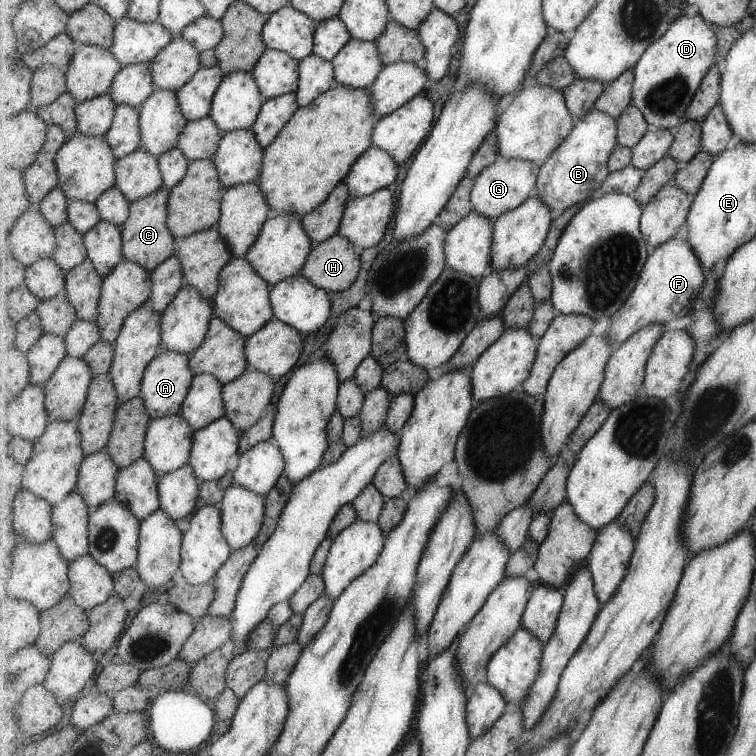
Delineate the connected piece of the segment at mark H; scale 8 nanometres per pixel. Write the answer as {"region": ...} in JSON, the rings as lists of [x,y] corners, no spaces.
{"region":[[[334,234],[325,242],[315,244],[302,274],[331,293],[347,290],[361,272],[363,252],[363,247],[358,247],[345,235]]]}

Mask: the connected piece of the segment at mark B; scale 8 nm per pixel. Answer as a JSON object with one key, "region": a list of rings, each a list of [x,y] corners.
{"region":[[[578,78],[563,91],[567,106],[577,120],[576,127],[547,162],[540,165],[537,188],[539,198],[552,210],[555,219],[575,205],[591,200],[591,194],[601,189],[611,174],[610,156],[619,145],[618,121],[595,108],[605,90],[606,85],[601,81]]]}

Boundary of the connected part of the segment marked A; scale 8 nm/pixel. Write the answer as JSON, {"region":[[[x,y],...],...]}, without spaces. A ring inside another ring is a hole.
{"region":[[[166,350],[155,357],[147,367],[146,376],[142,380],[143,400],[152,419],[167,418],[179,415],[187,395],[194,382],[195,374],[190,365],[189,354]]]}

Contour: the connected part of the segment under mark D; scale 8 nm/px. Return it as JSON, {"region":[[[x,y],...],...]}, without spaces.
{"region":[[[700,14],[692,18],[680,16],[669,24],[669,30],[643,53],[642,60],[634,68],[632,104],[642,110],[652,129],[675,128],[686,119],[688,106],[702,88],[707,73],[716,64],[716,27]]]}

